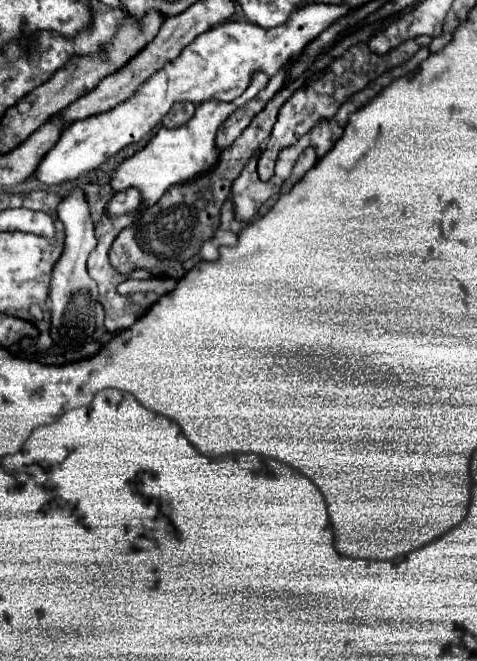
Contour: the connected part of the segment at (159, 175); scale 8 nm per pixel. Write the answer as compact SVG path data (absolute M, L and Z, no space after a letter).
M258 72L258 74L254 74L254 78L252 78L250 86L244 90L244 94L238 96L236 100L232 100L232 102L208 100L206 104L200 104L196 108L196 114L192 116L190 122L186 122L178 128L162 126L140 152L136 152L128 160L124 160L114 170L112 180L110 180L112 190L118 192L118 190L126 190L126 188L136 188L142 196L142 206L148 208L148 206L154 206L170 186L196 180L198 176L204 176L206 172L210 172L210 168L214 168L214 162L220 156L220 150L214 142L216 130L238 106L244 106L248 100L252 100L266 84L268 84L268 76Z

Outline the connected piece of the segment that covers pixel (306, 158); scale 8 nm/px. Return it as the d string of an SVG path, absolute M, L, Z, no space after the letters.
M306 148L306 150L302 152L302 156L296 160L294 170L292 170L292 174L290 174L290 178L286 180L286 184L284 184L282 190L288 190L292 184L296 184L314 164L316 164L316 152L314 152L314 148Z

